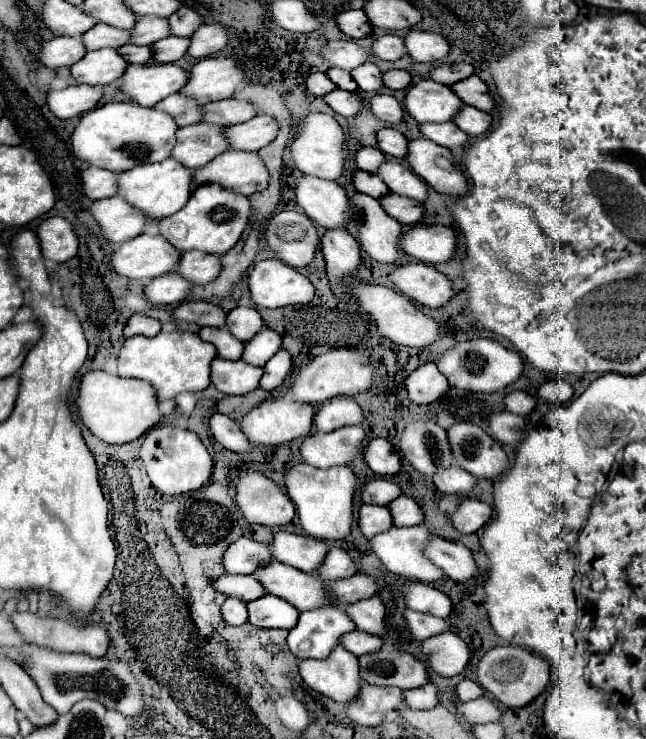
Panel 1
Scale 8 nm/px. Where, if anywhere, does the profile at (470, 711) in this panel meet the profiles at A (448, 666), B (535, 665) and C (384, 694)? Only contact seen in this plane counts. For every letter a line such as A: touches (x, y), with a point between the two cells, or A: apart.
A: apart
B: touches (495, 700)
C: apart

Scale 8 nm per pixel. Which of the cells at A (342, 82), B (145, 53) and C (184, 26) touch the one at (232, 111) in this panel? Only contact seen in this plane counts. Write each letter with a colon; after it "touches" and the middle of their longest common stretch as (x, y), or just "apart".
A: apart
B: apart
C: apart

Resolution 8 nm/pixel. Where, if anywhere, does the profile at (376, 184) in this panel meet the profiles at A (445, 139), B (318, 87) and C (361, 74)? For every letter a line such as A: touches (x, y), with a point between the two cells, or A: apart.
A: apart
B: apart
C: apart

